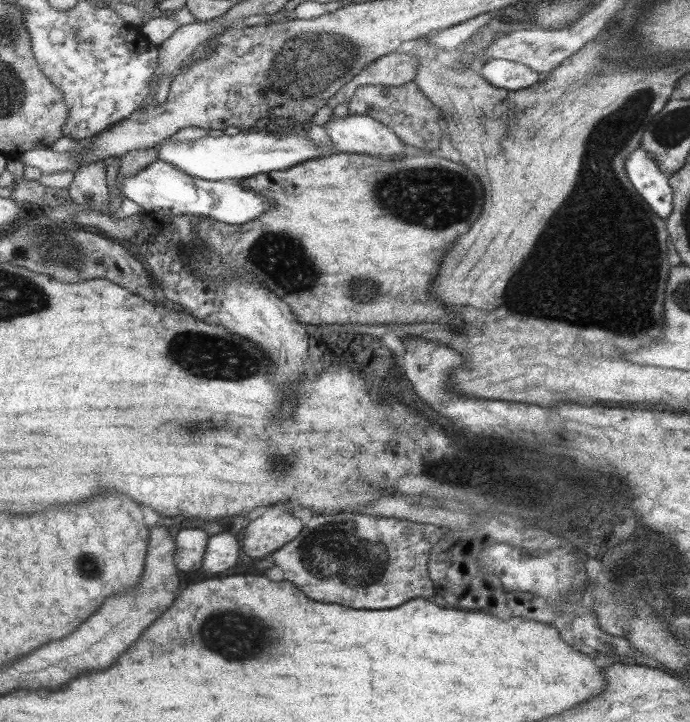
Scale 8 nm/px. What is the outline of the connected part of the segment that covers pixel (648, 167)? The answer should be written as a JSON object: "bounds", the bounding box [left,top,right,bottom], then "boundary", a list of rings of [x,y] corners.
{"bounds":[625,146,673,218],"boundary":[[[639,146],[625,163],[625,172],[642,199],[662,218],[673,210],[673,195],[669,176],[662,172],[660,163],[644,147]]]}

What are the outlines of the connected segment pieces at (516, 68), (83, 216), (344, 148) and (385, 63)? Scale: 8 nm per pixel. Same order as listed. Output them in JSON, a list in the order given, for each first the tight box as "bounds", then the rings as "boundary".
[{"bounds":[475,58,540,91],"boundary":[[[504,58],[491,59],[475,69],[495,87],[507,91],[528,89],[540,81],[539,73],[534,72],[532,68]]]},{"bounds":[73,211,142,240],"boundary":[[[95,211],[77,213],[73,222],[84,224],[84,226],[95,226],[107,232],[109,236],[124,240],[134,240],[136,231],[142,227],[142,220],[138,216],[114,220],[111,215],[104,215]]]},{"bounds":[323,116,407,161],"boundary":[[[329,116],[323,127],[332,139],[337,153],[372,155],[385,158],[386,161],[399,160],[402,156],[407,158],[401,140],[394,131],[369,116]]]},{"bounds":[328,53,421,111],"boundary":[[[388,53],[365,66],[336,96],[330,97],[328,109],[331,111],[340,104],[349,104],[350,99],[362,86],[399,87],[404,85],[404,82],[413,81],[418,74],[418,68],[421,68],[421,63],[414,53]]]}]

